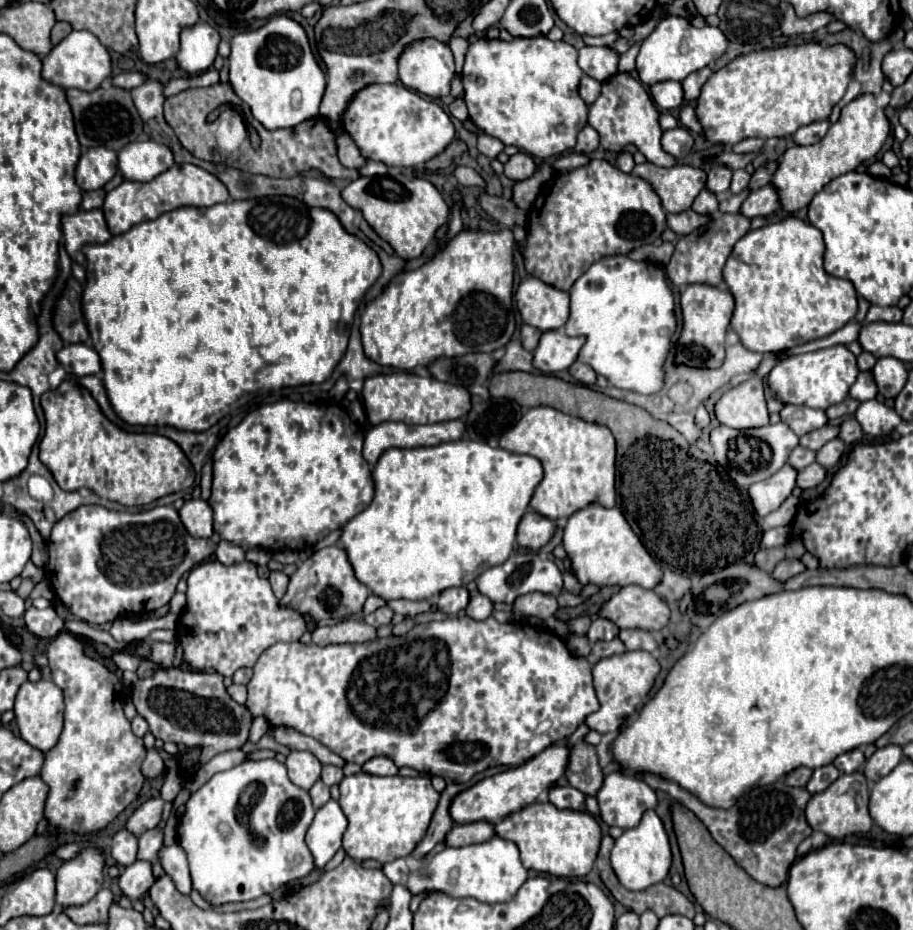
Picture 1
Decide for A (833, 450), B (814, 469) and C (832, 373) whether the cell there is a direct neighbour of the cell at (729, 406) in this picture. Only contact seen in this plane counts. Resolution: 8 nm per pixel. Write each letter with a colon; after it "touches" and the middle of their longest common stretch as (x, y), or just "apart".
A: apart
B: apart
C: touches (770, 371)

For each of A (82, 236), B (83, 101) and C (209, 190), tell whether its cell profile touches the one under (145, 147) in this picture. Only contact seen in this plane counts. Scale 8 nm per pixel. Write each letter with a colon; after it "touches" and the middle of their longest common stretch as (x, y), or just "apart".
A: apart
B: touches (129, 144)
C: touches (153, 178)

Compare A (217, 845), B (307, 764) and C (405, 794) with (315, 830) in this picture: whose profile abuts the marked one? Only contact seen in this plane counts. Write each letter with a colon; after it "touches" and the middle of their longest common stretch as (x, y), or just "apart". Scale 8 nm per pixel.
A: touches (306, 841)
B: apart
C: touches (347, 822)

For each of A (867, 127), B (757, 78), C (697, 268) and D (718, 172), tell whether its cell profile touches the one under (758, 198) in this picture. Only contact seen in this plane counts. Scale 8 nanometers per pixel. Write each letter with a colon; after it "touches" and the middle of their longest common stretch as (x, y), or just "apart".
A: touches (778, 195)
B: apart
C: touches (745, 215)
D: apart

